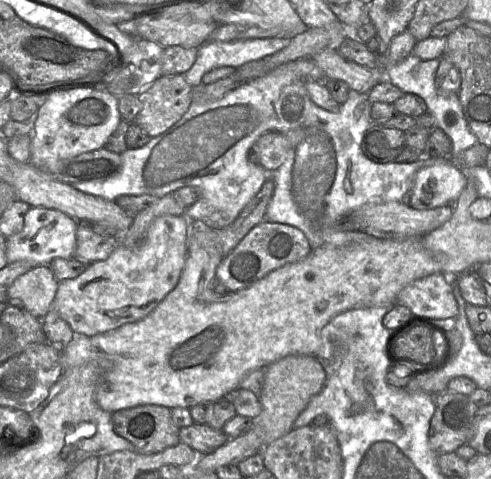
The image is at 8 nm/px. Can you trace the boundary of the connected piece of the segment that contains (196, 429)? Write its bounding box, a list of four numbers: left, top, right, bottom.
[179,423,229,456]

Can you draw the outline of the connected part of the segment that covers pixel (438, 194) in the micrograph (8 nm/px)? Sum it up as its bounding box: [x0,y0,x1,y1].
[409,160,468,210]

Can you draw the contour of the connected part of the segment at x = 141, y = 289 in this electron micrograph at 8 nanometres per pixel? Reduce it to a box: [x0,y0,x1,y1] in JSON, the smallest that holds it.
[51,216,190,336]

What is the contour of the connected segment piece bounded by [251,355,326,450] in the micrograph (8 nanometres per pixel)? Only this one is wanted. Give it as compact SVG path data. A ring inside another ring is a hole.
M288 355L265 368L264 381L259 394L262 411L252 419L252 430L261 438L263 448L286 435L308 403L324 387L325 370L320 361L311 355Z

